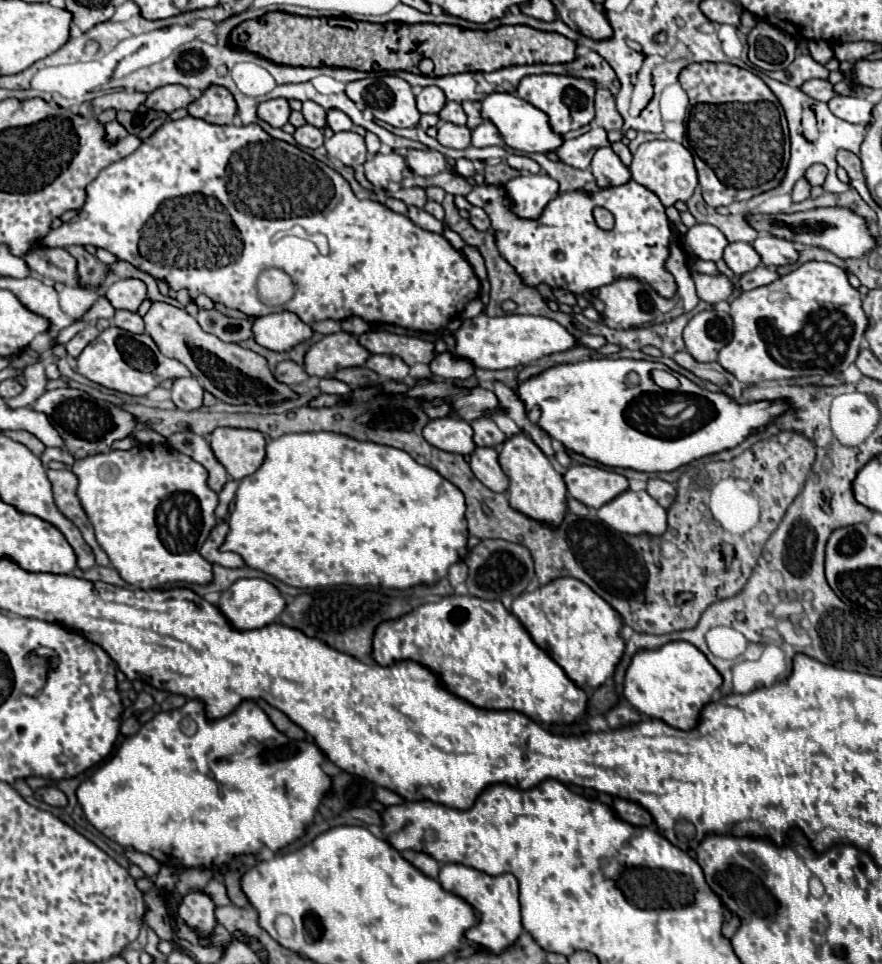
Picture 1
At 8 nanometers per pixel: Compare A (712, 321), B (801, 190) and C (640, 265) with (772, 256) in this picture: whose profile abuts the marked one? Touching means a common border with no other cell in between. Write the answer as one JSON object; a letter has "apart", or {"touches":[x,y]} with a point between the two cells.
{"A":"apart","B":"apart","C":"apart"}

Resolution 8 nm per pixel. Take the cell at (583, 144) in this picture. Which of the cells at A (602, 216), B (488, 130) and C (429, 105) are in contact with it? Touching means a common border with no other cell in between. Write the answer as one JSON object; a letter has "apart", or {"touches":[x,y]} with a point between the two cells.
{"A":"apart","B":"apart","C":"apart"}

